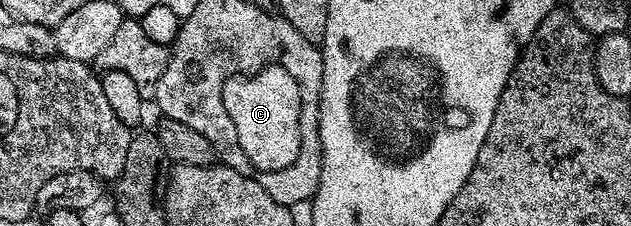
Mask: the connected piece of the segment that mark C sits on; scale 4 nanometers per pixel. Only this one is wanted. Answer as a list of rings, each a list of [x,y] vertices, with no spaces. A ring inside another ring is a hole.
[[[268,69],[250,79],[235,79],[225,89],[228,113],[236,120],[245,151],[260,168],[284,168],[295,162],[298,141],[301,139],[301,95],[299,88],[285,72]]]

